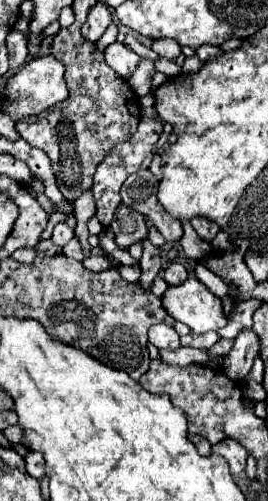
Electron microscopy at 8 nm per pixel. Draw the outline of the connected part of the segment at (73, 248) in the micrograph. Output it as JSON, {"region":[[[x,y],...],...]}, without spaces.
{"region":[[[73,237],[73,239],[63,247],[63,255],[73,257],[73,259],[77,259],[77,261],[83,259],[83,251],[81,251],[81,245],[79,245],[79,239],[77,239],[77,237]]]}

